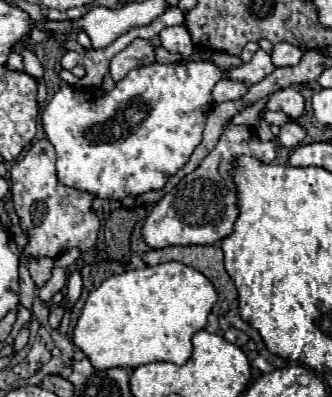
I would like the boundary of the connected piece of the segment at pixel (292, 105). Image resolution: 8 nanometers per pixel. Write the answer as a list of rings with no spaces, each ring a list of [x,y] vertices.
[[[283,88],[283,90],[277,90],[269,96],[267,100],[267,110],[281,110],[285,112],[291,120],[297,120],[303,110],[305,110],[305,100],[299,92],[299,88]]]

